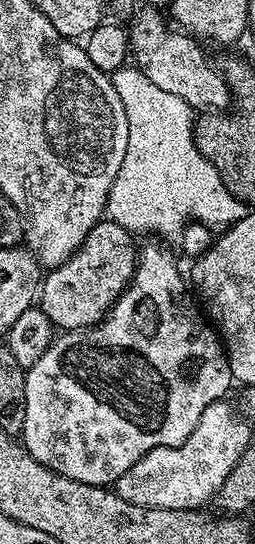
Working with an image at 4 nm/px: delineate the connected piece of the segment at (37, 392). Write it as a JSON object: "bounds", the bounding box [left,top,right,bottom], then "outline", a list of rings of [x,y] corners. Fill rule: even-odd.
{"bounds":[19,240,234,487],"outline":[[[149,240],[146,246],[142,245],[137,251],[137,267],[133,273],[133,279],[129,282],[129,287],[117,297],[117,303],[109,309],[108,316],[95,326],[89,326],[85,330],[66,330],[58,333],[54,337],[53,345],[35,360],[33,366],[25,371],[25,419],[23,428],[19,435],[25,450],[39,464],[51,468],[59,476],[67,476],[67,480],[75,480],[79,484],[91,484],[92,486],[112,487],[147,452],[151,452],[160,446],[178,446],[195,432],[199,424],[199,416],[203,416],[203,408],[212,402],[220,402],[226,397],[229,386],[234,385],[233,373],[229,367],[229,358],[225,355],[225,347],[218,331],[207,321],[202,307],[195,301],[190,287],[187,285],[187,278],[181,275],[181,270],[177,267],[177,262],[173,259],[173,254],[168,250],[168,245],[157,240]]]}

